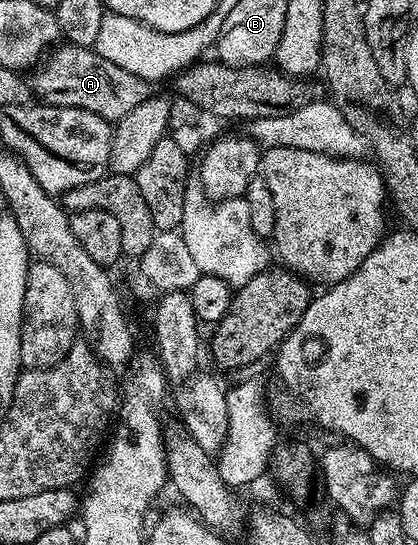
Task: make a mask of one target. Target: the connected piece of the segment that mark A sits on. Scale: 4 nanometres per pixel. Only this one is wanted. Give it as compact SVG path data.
M60 43L53 48L41 60L40 64L35 66L30 77L30 84L33 94L43 104L74 107L82 111L90 111L109 123L120 121L122 115L127 115L130 111L134 111L134 107L138 107L138 103L146 103L146 99L153 96L154 93L153 82L142 79L138 75L130 75L130 71L122 71L122 67L117 67L115 63L110 63L110 59L106 59L101 53L97 53L95 48L71 43Z

